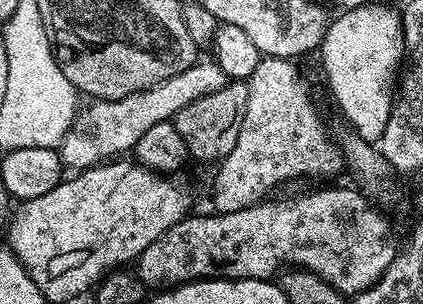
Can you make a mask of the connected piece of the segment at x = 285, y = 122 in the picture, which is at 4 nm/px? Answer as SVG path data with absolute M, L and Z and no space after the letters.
M260 56L257 71L247 81L249 103L245 103L245 119L241 119L237 147L217 165L214 212L241 211L262 202L286 181L298 177L331 177L344 168L340 146L331 142L315 110L315 101L295 65L298 64L286 57Z

